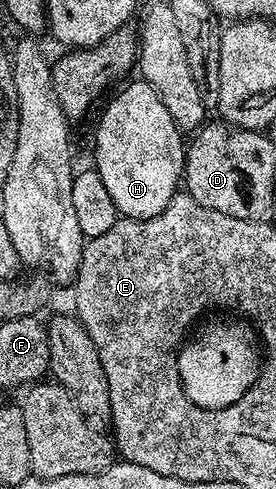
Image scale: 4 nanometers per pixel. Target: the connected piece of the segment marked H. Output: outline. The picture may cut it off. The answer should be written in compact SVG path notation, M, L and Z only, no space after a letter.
M135 78L123 87L114 93L116 96L108 102L107 109L95 128L93 168L99 173L101 182L105 182L105 190L109 190L109 198L113 198L113 206L120 217L128 220L148 220L161 214L161 210L165 210L165 206L169 206L176 192L180 191L185 159L185 136L179 131L173 118L169 118L169 110L165 110L165 102L157 98L157 90L153 90L153 86L149 86L142 78Z

